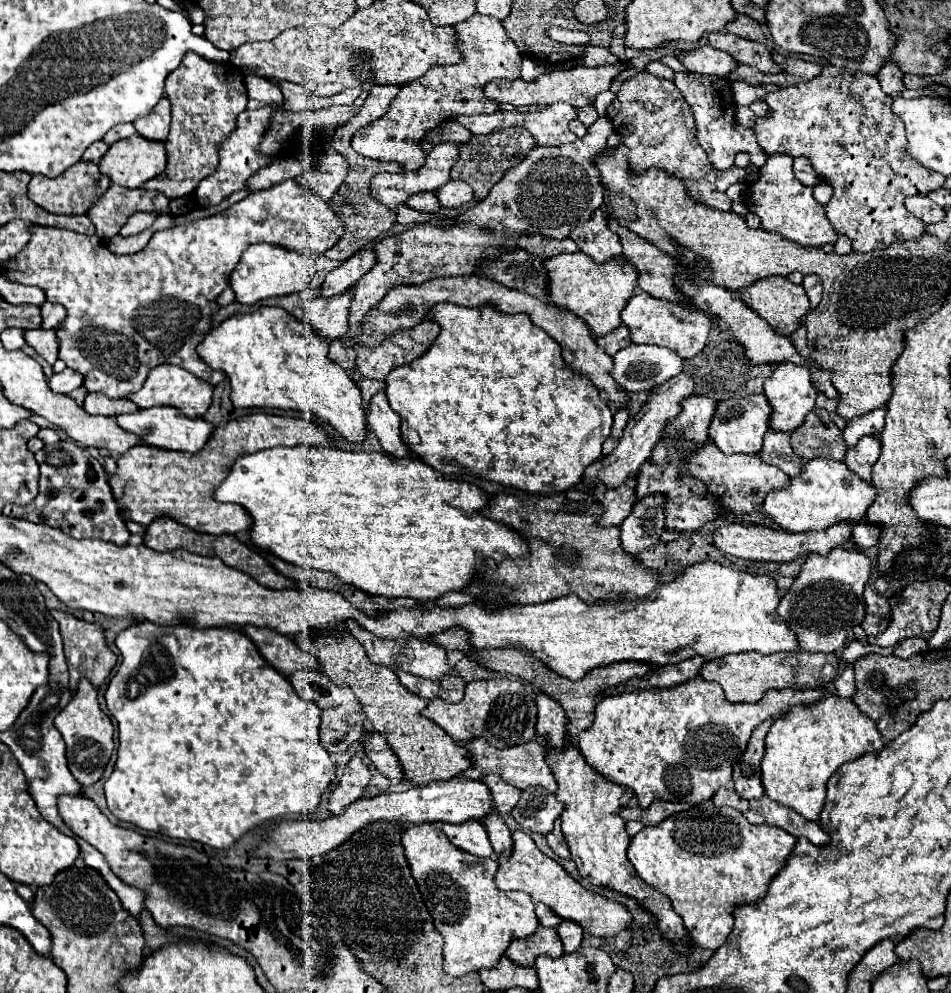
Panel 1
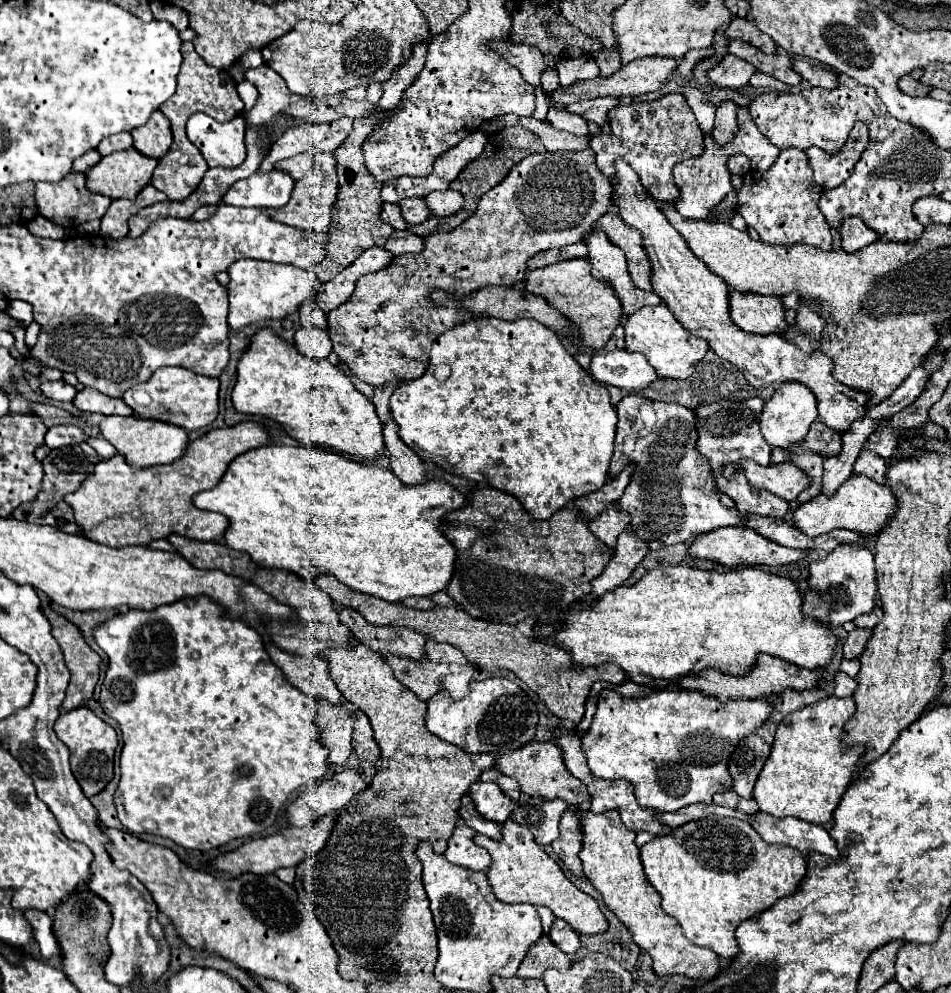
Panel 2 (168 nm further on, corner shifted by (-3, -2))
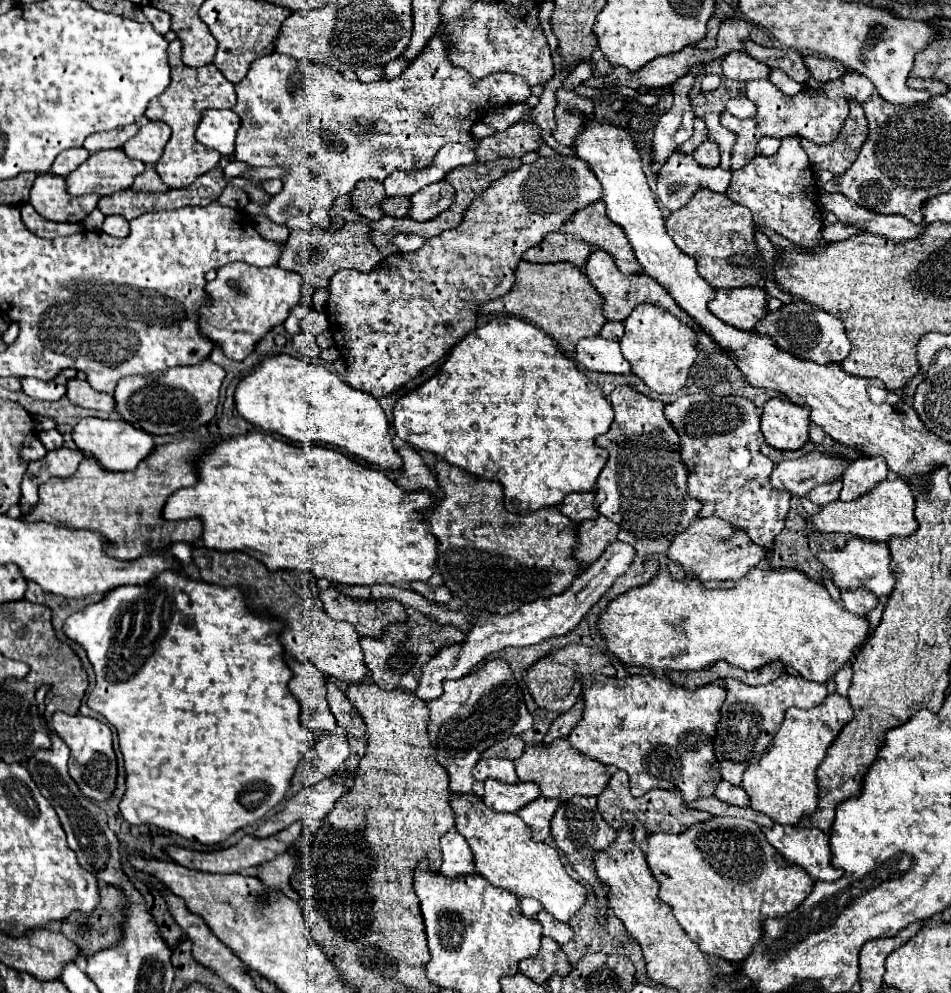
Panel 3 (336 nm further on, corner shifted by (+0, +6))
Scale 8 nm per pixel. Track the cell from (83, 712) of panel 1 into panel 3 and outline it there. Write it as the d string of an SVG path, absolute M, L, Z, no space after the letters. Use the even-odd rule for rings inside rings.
M56 712L52 716L52 728L70 748L70 762L68 762L70 776L80 786L82 794L96 802L108 800L108 796L114 792L116 786L116 754L112 750L112 730L96 718L82 714L70 716L66 712Z

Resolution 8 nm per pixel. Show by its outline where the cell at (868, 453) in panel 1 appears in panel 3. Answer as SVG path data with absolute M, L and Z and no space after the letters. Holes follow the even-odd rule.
M862 456L852 460L842 476L842 492L840 500L854 500L874 488L888 476L888 466L878 456Z

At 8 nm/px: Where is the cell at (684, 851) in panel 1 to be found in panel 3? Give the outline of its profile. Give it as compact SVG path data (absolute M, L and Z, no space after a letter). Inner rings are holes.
M710 818L690 826L682 834L650 834L646 840L646 860L650 872L660 884L660 900L672 908L684 932L700 946L700 950L728 962L742 962L752 952L752 946L762 938L762 918L786 916L804 902L814 886L814 880L804 872L804 868L784 864L780 852L766 842L760 826L746 818Z

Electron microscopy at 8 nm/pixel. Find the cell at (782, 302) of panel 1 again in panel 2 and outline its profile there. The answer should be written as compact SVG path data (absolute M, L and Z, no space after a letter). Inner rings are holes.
M729 290L729 316L735 326L753 334L783 334L787 328L781 298Z

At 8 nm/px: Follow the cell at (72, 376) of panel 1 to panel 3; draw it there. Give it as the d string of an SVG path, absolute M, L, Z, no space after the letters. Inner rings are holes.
M24 378L22 390L36 400L60 400L66 394L66 386L58 380L36 380L36 378Z

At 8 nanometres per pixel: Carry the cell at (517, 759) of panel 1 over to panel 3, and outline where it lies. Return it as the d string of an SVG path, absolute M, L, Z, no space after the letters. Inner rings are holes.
M554 740L550 746L546 744L526 744L524 754L514 760L516 774L522 782L534 782L538 784L542 796L546 798L560 798L568 800L572 796L600 796L600 792L606 788L610 774L606 768L596 762L586 758L584 754L576 752L568 740Z

